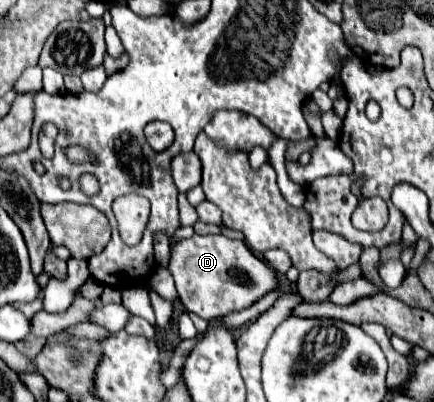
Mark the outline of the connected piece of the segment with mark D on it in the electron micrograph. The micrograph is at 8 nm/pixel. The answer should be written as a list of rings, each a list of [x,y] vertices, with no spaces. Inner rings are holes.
[[[195,233],[189,239],[181,239],[171,251],[169,271],[175,279],[175,287],[185,309],[197,313],[207,321],[253,305],[279,283],[277,273],[271,271],[271,267],[259,257],[255,257],[241,239],[229,239],[221,233]]]

